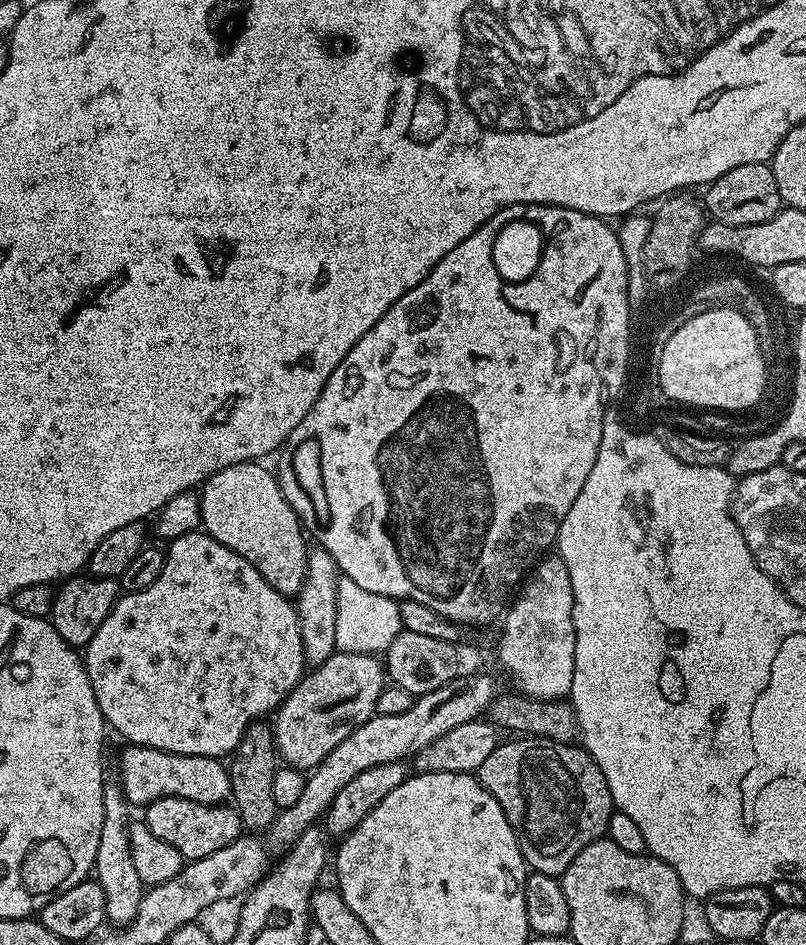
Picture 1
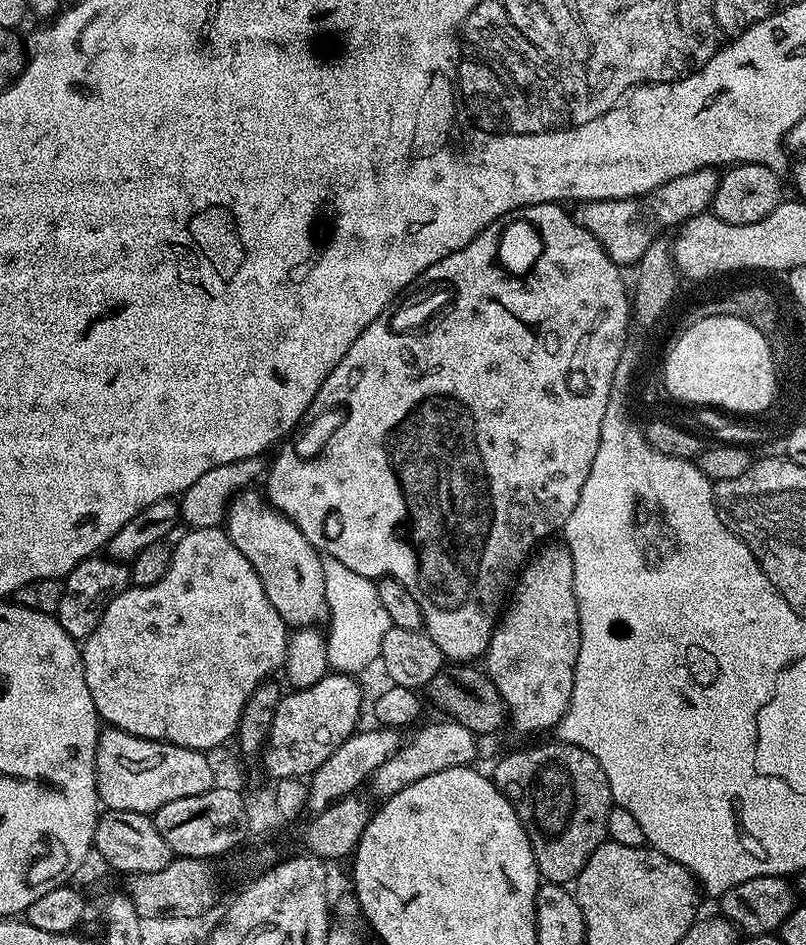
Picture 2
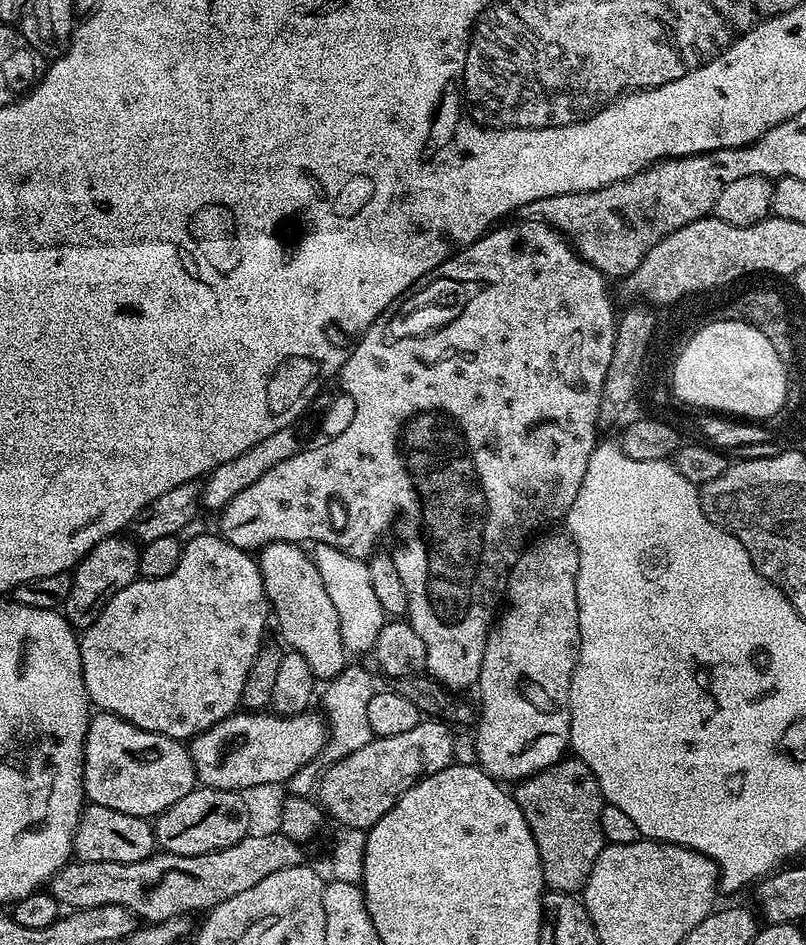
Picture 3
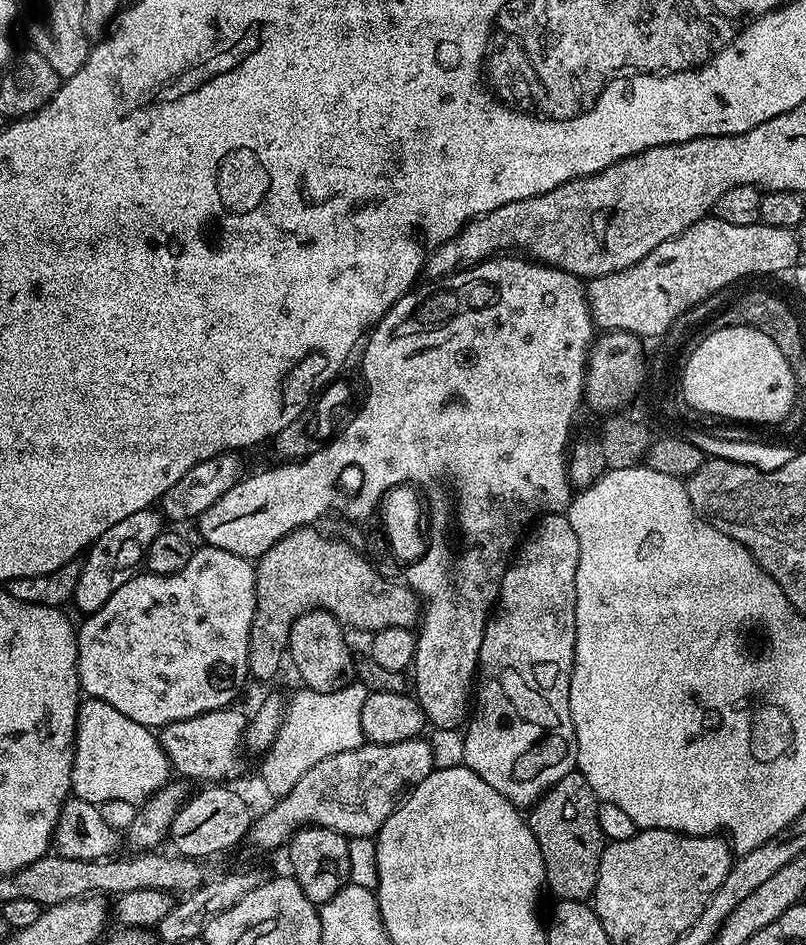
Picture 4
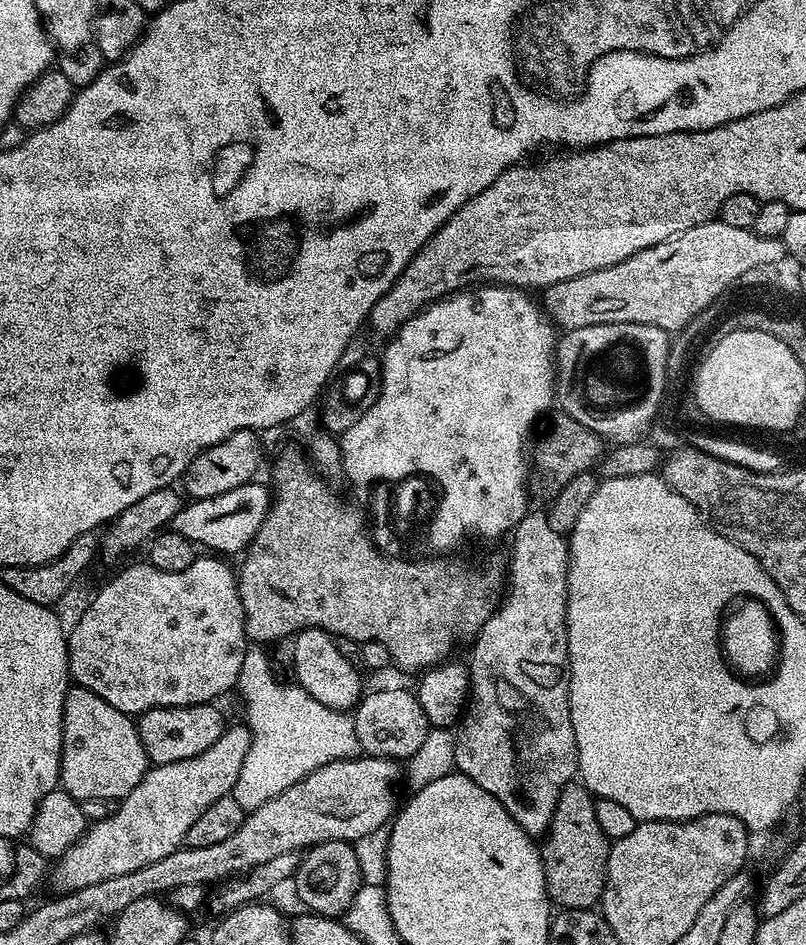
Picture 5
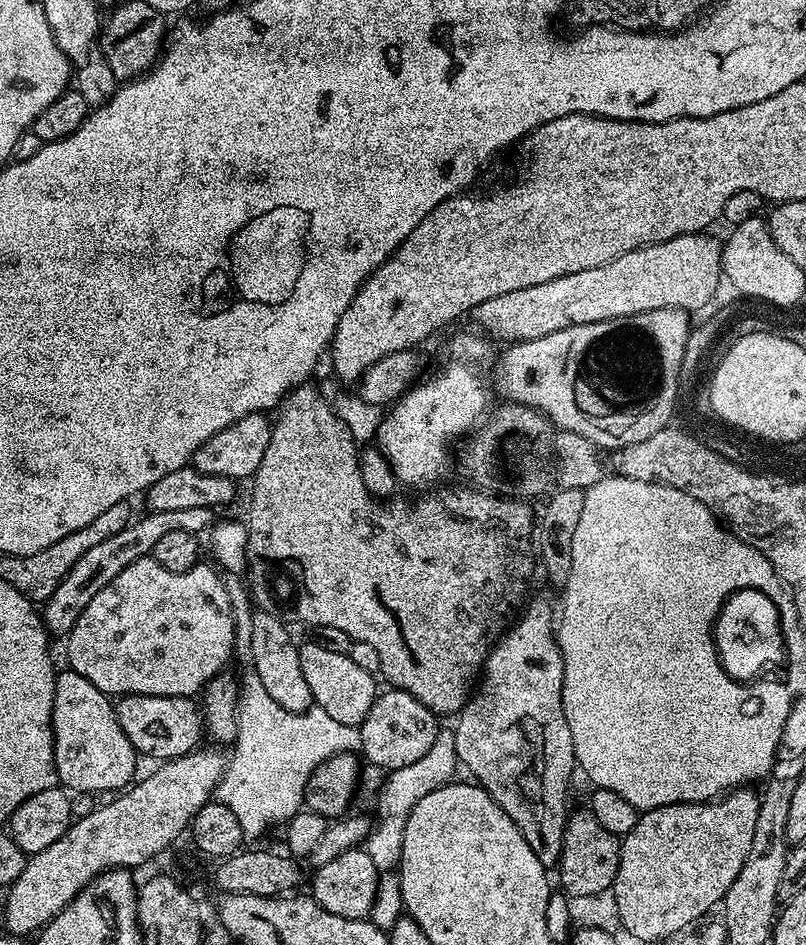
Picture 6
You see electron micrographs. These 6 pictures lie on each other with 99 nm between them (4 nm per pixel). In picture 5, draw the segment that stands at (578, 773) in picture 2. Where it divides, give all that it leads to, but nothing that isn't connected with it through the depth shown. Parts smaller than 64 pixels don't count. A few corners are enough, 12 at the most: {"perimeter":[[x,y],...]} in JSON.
{"perimeter":[[583,783],[561,790],[539,845],[548,898],[595,909],[610,841]]}

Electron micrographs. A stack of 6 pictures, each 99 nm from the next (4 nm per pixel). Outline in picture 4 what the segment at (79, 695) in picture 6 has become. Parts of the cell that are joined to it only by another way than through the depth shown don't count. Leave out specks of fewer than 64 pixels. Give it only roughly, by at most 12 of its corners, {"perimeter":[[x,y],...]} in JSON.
{"perimeter":[[81,699],[71,795],[139,805],[174,769],[157,733]]}

